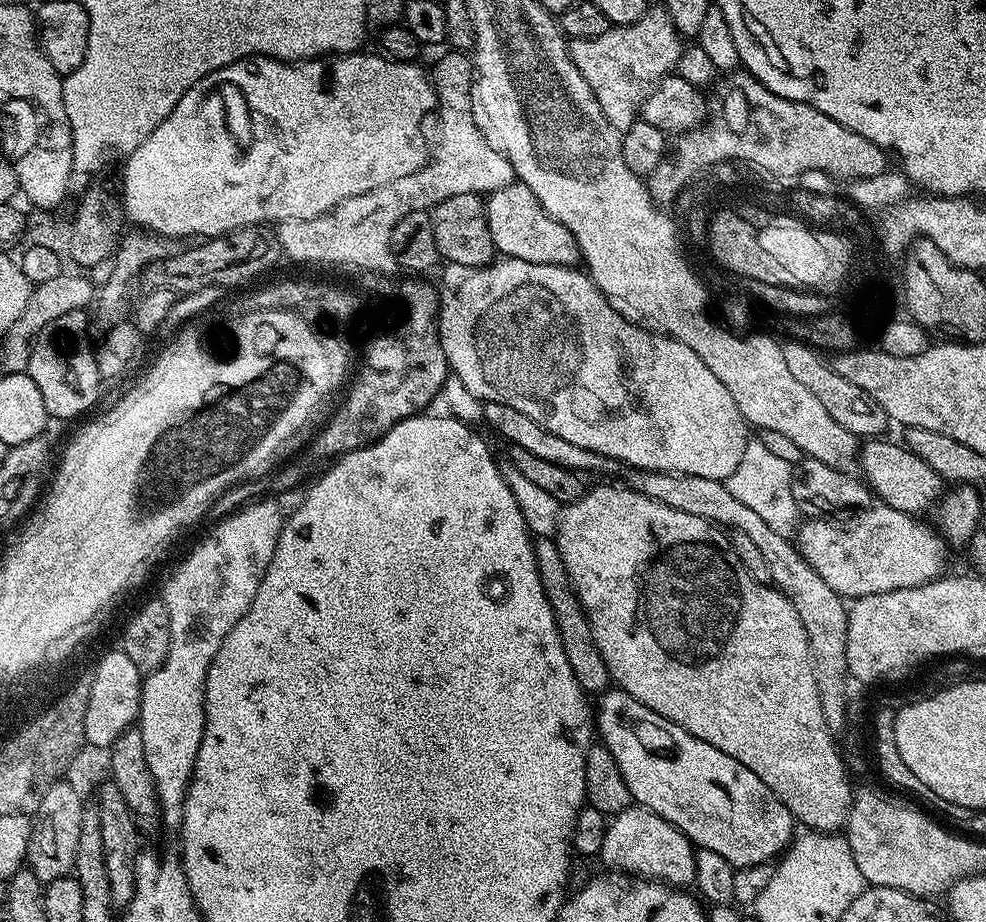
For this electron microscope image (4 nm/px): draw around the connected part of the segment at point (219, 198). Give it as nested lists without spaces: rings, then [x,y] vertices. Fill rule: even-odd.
[[[357,50],[357,51],[354,51],[354,52],[349,52],[349,53],[347,53],[347,54],[333,54],[333,55],[331,55],[331,56],[329,56],[329,57],[327,57],[327,58],[317,58],[317,59],[315,59],[315,60],[297,60],[297,61],[295,61],[295,62],[289,62],[289,61],[287,61],[287,60],[274,60],[274,59],[272,59],[272,57],[271,57],[271,56],[250,56],[250,57],[248,57],[248,59],[247,59],[247,60],[239,60],[239,61],[238,61],[238,62],[234,62],[234,63],[233,63],[233,64],[231,64],[231,65],[230,65],[230,66],[226,66],[226,67],[225,67],[225,68],[220,68],[220,69],[219,69],[219,70],[217,70],[217,72],[212,72],[212,73],[211,73],[211,74],[209,74],[209,76],[207,76],[207,77],[206,77],[206,78],[202,78],[202,79],[201,79],[201,80],[199,80],[199,81],[198,81],[198,82],[194,82],[194,86],[190,86],[190,90],[186,90],[186,94],[182,94],[182,98],[181,98],[181,99],[180,99],[180,101],[179,101],[179,102],[178,102],[178,106],[174,106],[174,110],[170,110],[170,114],[166,114],[166,118],[162,118],[162,122],[158,122],[158,126],[154,126],[154,134],[150,134],[150,138],[146,138],[146,142],[142,142],[142,146],[138,146],[138,150],[134,150],[134,151],[133,151],[133,152],[131,152],[131,153],[130,153],[130,155],[128,155],[128,157],[127,157],[127,158],[126,158],[126,159],[125,159],[125,160],[124,160],[124,161],[123,161],[123,164],[124,164],[124,173],[122,173],[122,174],[121,174],[121,176],[120,176],[120,200],[121,200],[121,202],[122,202],[122,203],[124,203],[124,212],[125,212],[125,214],[126,214],[126,215],[128,215],[128,216],[129,216],[129,218],[130,218],[130,219],[132,219],[132,220],[133,220],[133,222],[134,222],[134,223],[136,223],[136,224],[133,224],[133,225],[135,225],[135,227],[136,227],[136,228],[137,228],[137,229],[140,229],[140,230],[147,230],[147,231],[148,231],[148,232],[149,232],[149,233],[152,233],[152,234],[155,234],[155,235],[156,235],[156,236],[157,236],[157,237],[160,237],[160,238],[181,238],[181,237],[180,237],[180,236],[198,236],[198,237],[196,237],[196,238],[211,238],[211,237],[218,237],[218,236],[226,236],[226,235],[228,235],[228,233],[230,233],[230,232],[234,232],[234,231],[238,231],[238,230],[240,230],[240,229],[245,229],[245,228],[251,228],[251,227],[253,227],[253,226],[266,226],[266,225],[262,225],[262,224],[273,224],[273,226],[279,226],[279,225],[281,225],[281,224],[283,224],[283,223],[284,223],[284,221],[286,221],[286,220],[309,220],[309,219],[310,219],[310,218],[314,218],[314,217],[315,217],[315,216],[321,216],[321,215],[323,215],[323,214],[324,214],[324,213],[326,213],[326,212],[329,212],[329,211],[331,211],[331,210],[332,210],[332,209],[333,209],[333,208],[335,208],[335,207],[336,207],[336,205],[337,205],[337,204],[340,204],[340,203],[341,203],[341,202],[343,202],[343,200],[346,200],[346,199],[350,199],[350,198],[352,198],[352,197],[354,197],[354,196],[360,196],[360,195],[364,195],[364,194],[365,194],[365,193],[366,193],[366,192],[369,192],[369,190],[372,190],[372,189],[374,189],[374,188],[378,188],[378,187],[382,187],[382,185],[384,185],[384,184],[389,184],[389,183],[390,183],[390,182],[394,182],[394,181],[395,181],[395,180],[397,180],[397,179],[398,179],[398,178],[404,178],[404,177],[405,177],[405,176],[406,176],[406,174],[412,174],[412,173],[414,173],[414,172],[416,172],[416,171],[418,171],[418,170],[419,170],[419,168],[421,168],[421,167],[422,167],[422,165],[424,165],[424,164],[427,164],[427,163],[428,163],[428,161],[429,161],[429,159],[430,159],[430,152],[429,152],[429,149],[428,149],[428,152],[427,152],[427,150],[426,150],[426,149],[424,149],[424,132],[423,132],[423,130],[422,130],[422,129],[420,129],[420,123],[422,123],[422,122],[423,122],[423,120],[424,120],[424,115],[426,115],[426,114],[427,114],[427,112],[428,112],[428,111],[430,111],[430,110],[431,110],[431,108],[432,108],[432,111],[433,111],[433,109],[435,109],[435,108],[436,108],[436,107],[437,107],[437,102],[436,102],[436,85],[435,85],[435,84],[433,84],[433,82],[432,82],[432,78],[431,78],[431,75],[429,75],[429,73],[428,73],[428,72],[427,72],[427,71],[425,71],[425,72],[423,72],[423,70],[422,70],[422,69],[420,69],[420,68],[419,68],[419,66],[418,66],[418,65],[419,65],[419,63],[416,63],[416,62],[409,62],[409,61],[407,61],[407,60],[389,60],[389,59],[388,59],[388,57],[387,57],[387,56],[385,56],[385,55],[383,55],[383,54],[375,54],[375,55],[376,55],[376,56],[371,56],[371,54],[370,54],[370,53],[368,53],[368,52],[364,52],[364,51],[365,51],[365,50]],[[219,80],[221,80],[221,82],[220,82],[220,83],[219,83],[219,84],[221,84],[221,85],[224,85],[224,86],[225,86],[225,85],[232,85],[232,86],[233,86],[233,87],[235,87],[235,88],[237,88],[237,90],[238,90],[238,91],[240,91],[240,92],[241,92],[241,94],[243,94],[243,95],[244,95],[244,96],[245,96],[245,100],[246,100],[246,102],[247,102],[247,103],[248,103],[248,106],[249,106],[249,110],[250,110],[250,111],[251,111],[251,112],[252,112],[252,114],[253,114],[253,117],[255,117],[255,119],[256,119],[256,121],[255,121],[255,124],[254,124],[254,139],[253,139],[253,140],[252,140],[252,142],[251,142],[251,143],[250,143],[250,144],[248,144],[248,145],[247,145],[247,147],[245,147],[245,148],[244,148],[244,149],[243,149],[243,151],[242,151],[242,148],[241,148],[241,145],[240,145],[240,144],[238,144],[238,143],[237,143],[237,142],[236,142],[236,140],[235,140],[235,138],[234,138],[234,137],[233,137],[233,136],[232,136],[232,135],[231,135],[231,133],[229,133],[229,132],[228,132],[228,126],[227,126],[227,118],[226,118],[226,117],[225,117],[225,116],[224,116],[224,108],[223,108],[223,102],[222,102],[222,100],[221,100],[221,97],[220,97],[220,96],[219,96],[219,95],[216,95],[216,94],[214,94],[214,96],[208,96],[208,88],[212,88],[212,87],[214,87],[214,86],[215,86],[215,84],[216,84],[216,83],[218,83],[218,82],[219,82]]]

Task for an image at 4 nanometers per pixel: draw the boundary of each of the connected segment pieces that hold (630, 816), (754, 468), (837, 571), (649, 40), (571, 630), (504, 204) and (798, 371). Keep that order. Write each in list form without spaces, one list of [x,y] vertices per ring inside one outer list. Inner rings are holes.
[[[633,806],[609,819],[598,860],[608,867],[605,869],[616,874],[651,878],[673,886],[688,886],[696,878],[696,854],[697,849],[680,828],[666,822],[666,818],[654,814],[649,808]]]
[[[752,438],[749,439],[746,450],[742,450],[742,460],[735,467],[734,474],[728,476],[726,483],[730,494],[734,494],[738,502],[750,506],[750,510],[755,510],[769,526],[774,526],[774,530],[788,534],[798,524],[798,509],[792,489],[793,471],[793,465],[773,455],[760,439]]]
[[[883,502],[859,513],[855,520],[853,528],[839,528],[828,518],[808,518],[798,528],[799,552],[818,574],[822,574],[826,586],[838,595],[855,598],[882,594],[922,586],[945,575],[944,563],[950,548],[935,527],[927,528],[913,515],[894,510]]]
[[[649,7],[638,22],[611,26],[593,40],[573,39],[568,54],[574,66],[586,78],[590,90],[602,106],[602,114],[610,126],[626,129],[638,119],[638,101],[646,90],[664,79],[676,67],[681,56],[681,37],[663,7]]]
[[[550,536],[539,537],[534,543],[534,558],[538,566],[538,578],[542,578],[542,590],[546,590],[546,600],[550,602],[550,610],[554,610],[554,622],[562,638],[562,650],[566,650],[570,670],[574,670],[574,678],[578,678],[578,686],[582,686],[585,694],[608,691],[610,687],[608,671],[602,662],[602,654],[596,645],[584,607],[581,606],[580,599],[576,597],[576,591],[570,582],[570,574],[566,574],[566,562],[562,562],[562,556],[558,554],[555,539]]]
[[[513,182],[491,193],[486,200],[484,216],[488,220],[493,249],[501,257],[535,264],[557,264],[563,268],[581,263],[580,247],[570,230],[546,214],[538,198],[534,198],[524,184]]]
[[[791,338],[781,343],[780,349],[790,375],[801,386],[806,386],[806,390],[810,390],[810,394],[814,394],[818,402],[822,402],[823,408],[830,413],[830,418],[834,418],[834,422],[838,422],[842,430],[850,430],[850,434],[857,438],[880,438],[887,433],[884,431],[890,427],[890,421],[886,410],[882,410],[882,406],[878,406],[878,402],[874,402],[874,398],[866,394],[866,390],[854,386],[854,382],[849,382],[847,378],[842,378],[842,374],[835,372],[831,363],[816,349]]]

